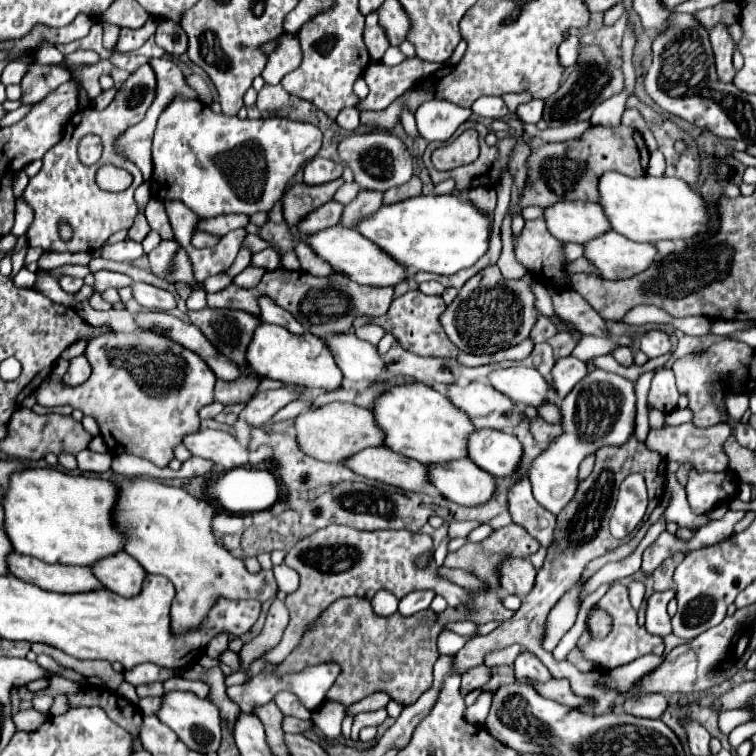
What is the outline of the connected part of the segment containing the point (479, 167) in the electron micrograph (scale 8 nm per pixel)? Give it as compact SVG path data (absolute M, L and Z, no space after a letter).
M475 121L464 122L452 136L454 141L461 133L467 129L475 129L479 133L479 147L481 147L481 153L479 157L469 163L469 165L463 165L463 167L457 167L453 171L435 171L433 163L431 163L431 153L433 149L437 149L442 146L441 142L434 141L429 143L425 155L423 155L423 163L427 165L429 169L429 175L433 179L433 183L441 183L449 177L453 177L457 181L457 191L469 191L473 187L495 187L501 173L503 173L503 167L495 167L495 161L499 159L499 149L497 147L489 147L485 143L485 135L487 135L487 127L483 123L475 123Z

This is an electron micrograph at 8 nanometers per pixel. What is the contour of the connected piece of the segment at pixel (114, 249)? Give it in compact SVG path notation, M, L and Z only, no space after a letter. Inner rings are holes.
M125 239L125 241L115 243L115 245L103 245L101 253L99 253L99 257L111 259L111 261L133 261L141 255L143 255L141 245L137 241L131 241L131 239Z

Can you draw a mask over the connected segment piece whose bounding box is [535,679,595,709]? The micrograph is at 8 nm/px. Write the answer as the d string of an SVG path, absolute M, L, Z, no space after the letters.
M551 679L551 681L547 681L547 683L537 683L535 689L537 689L543 697L553 699L553 701L557 701L557 703L563 703L563 705L567 705L567 707L571 707L571 709L581 709L581 707L589 705L591 701L595 701L593 697L579 697L579 695L575 695L575 693L571 691L567 679Z

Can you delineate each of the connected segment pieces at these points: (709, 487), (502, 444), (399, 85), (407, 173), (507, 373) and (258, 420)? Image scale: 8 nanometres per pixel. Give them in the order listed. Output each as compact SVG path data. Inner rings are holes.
M695 469L689 473L687 493L689 505L693 513L707 513L713 505L719 505L731 499L737 491L737 483L729 471L725 473L697 473Z
M477 429L467 437L467 457L493 477L515 473L521 453L521 443L515 435L495 429Z
M417 57L405 59L397 66L387 67L383 63L371 63L367 67L367 81L369 81L369 95L367 99L359 101L359 109L371 109L371 111L383 111L387 105L391 105L399 95L403 95L407 89L415 87L429 75L433 75L437 69L441 69L441 63L425 63Z
M373 131L373 133L351 133L343 137L337 145L341 161L353 171L355 183L361 189L387 191L407 183L413 175L413 157L407 151L403 139L393 131Z
M499 367L487 379L491 387L505 393L515 403L537 407L547 401L547 381L533 367Z
M287 385L287 387L271 389L271 391L265 391L265 393L257 393L245 405L245 409L241 411L239 417L245 419L245 421L249 421L253 427L261 427L279 409L283 409L287 403L295 401L301 391L303 391L303 387L299 387L299 385Z

